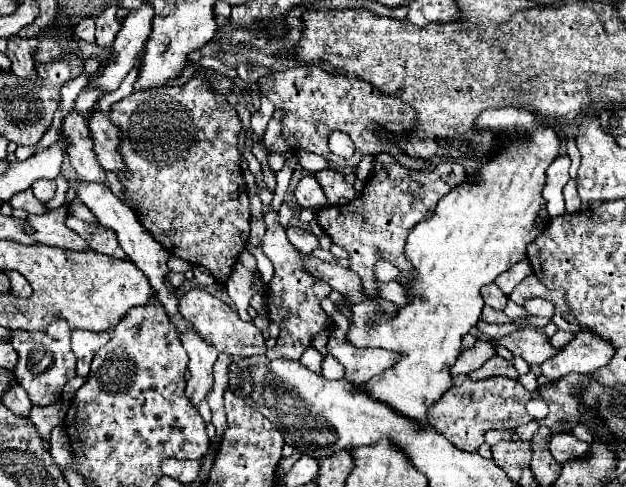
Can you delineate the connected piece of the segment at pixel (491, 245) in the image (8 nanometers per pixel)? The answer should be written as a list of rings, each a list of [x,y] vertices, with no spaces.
[[[515,106],[505,108],[487,108],[475,120],[477,130],[491,130],[497,134],[499,148],[489,158],[485,158],[477,172],[469,174],[463,184],[457,184],[449,194],[437,202],[433,218],[419,222],[407,236],[405,256],[415,266],[417,278],[407,284],[407,294],[411,302],[397,312],[395,318],[385,318],[377,312],[377,306],[371,302],[353,304],[353,328],[349,328],[347,338],[355,346],[379,346],[387,350],[403,352],[403,358],[391,366],[381,376],[373,378],[361,390],[369,392],[373,398],[393,404],[395,410],[405,416],[427,422],[427,408],[441,398],[443,392],[451,386],[449,366],[457,360],[461,352],[461,338],[479,322],[483,298],[479,294],[483,284],[493,282],[509,266],[525,258],[527,246],[545,230],[549,214],[545,210],[545,198],[541,194],[545,186],[545,170],[559,154],[559,136],[553,126],[543,124],[543,118]]]

